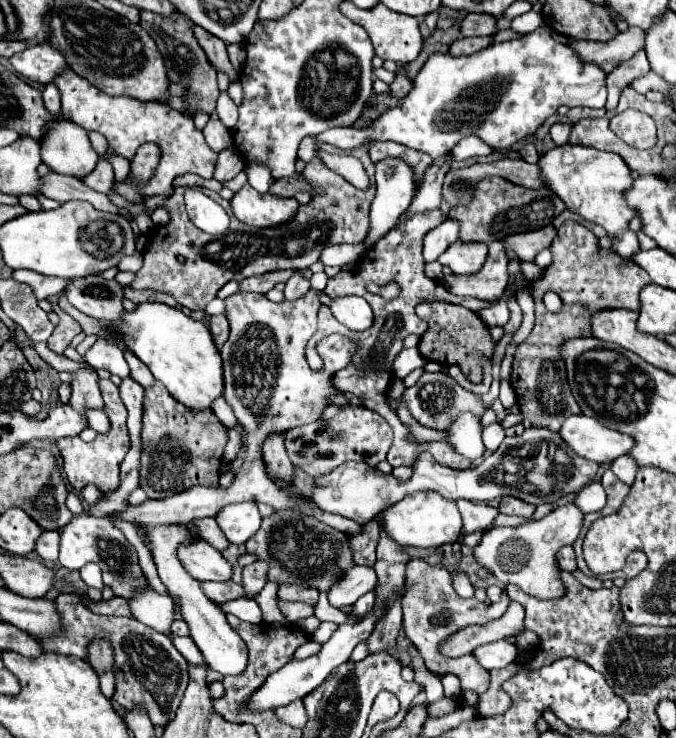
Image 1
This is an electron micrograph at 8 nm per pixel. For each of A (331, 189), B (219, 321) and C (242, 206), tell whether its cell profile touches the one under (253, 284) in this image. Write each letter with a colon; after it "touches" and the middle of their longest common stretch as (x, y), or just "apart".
A: touches (266, 272)
B: apart
C: apart

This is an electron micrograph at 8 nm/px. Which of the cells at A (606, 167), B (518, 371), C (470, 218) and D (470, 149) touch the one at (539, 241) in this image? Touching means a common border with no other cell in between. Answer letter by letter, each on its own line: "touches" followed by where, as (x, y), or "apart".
A: touches (587, 219)
B: touches (578, 223)
C: touches (535, 229)
D: apart

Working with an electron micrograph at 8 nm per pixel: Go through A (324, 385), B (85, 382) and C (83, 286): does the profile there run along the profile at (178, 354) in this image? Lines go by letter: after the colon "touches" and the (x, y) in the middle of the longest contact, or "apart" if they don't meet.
A: touches (223, 371)
B: apart
C: touches (121, 318)

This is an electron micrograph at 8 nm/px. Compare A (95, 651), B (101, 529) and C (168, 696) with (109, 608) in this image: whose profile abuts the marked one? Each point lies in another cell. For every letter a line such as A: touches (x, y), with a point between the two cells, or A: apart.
A: apart
B: touches (122, 598)
C: touches (100, 614)

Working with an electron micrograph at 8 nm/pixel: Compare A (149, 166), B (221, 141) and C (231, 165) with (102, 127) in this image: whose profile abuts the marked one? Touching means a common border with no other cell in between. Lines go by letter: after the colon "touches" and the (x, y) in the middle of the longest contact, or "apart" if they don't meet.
A: touches (157, 163)
B: touches (207, 143)
C: touches (215, 165)

